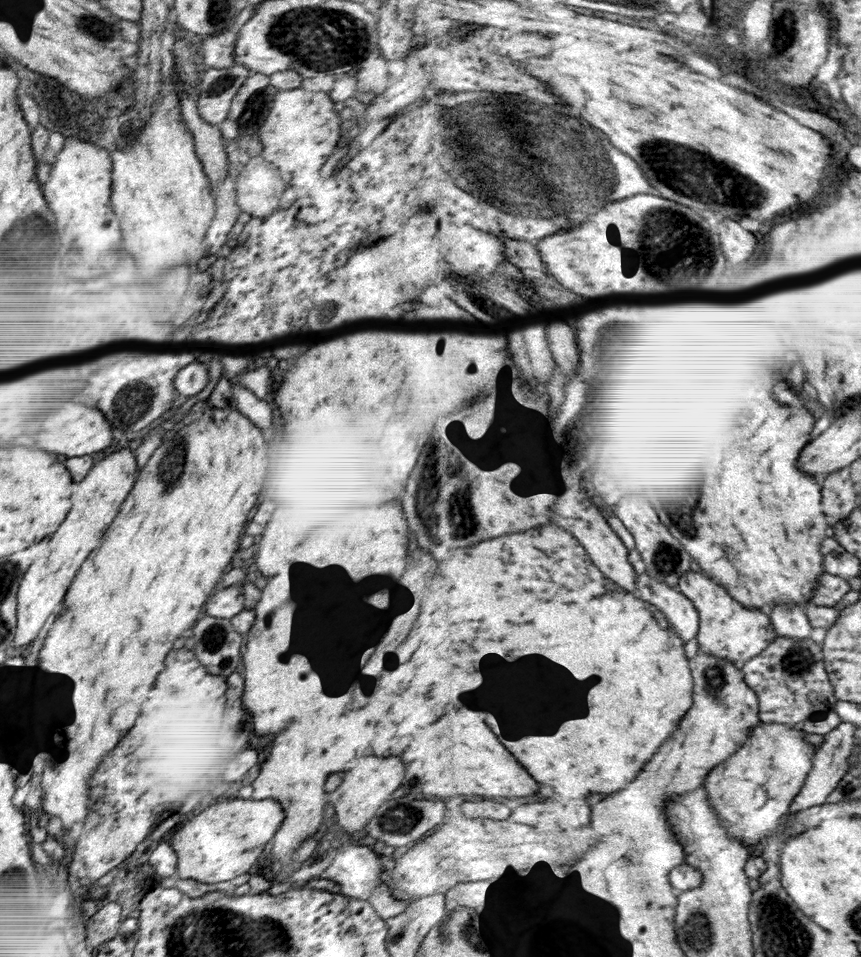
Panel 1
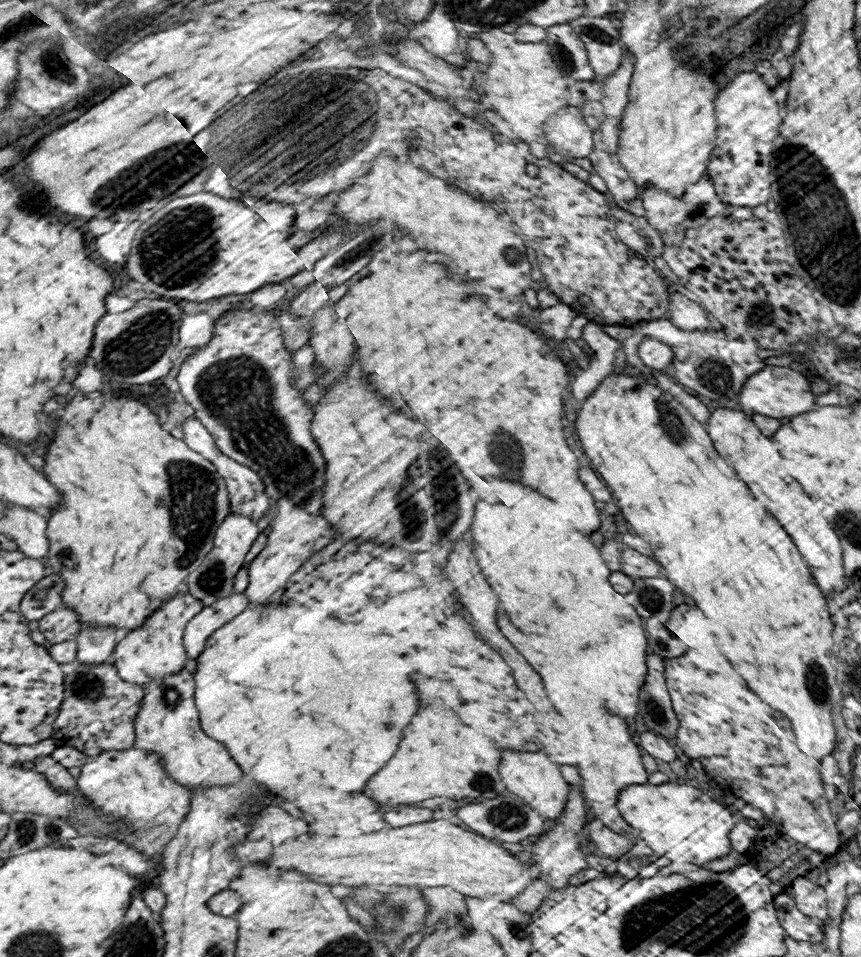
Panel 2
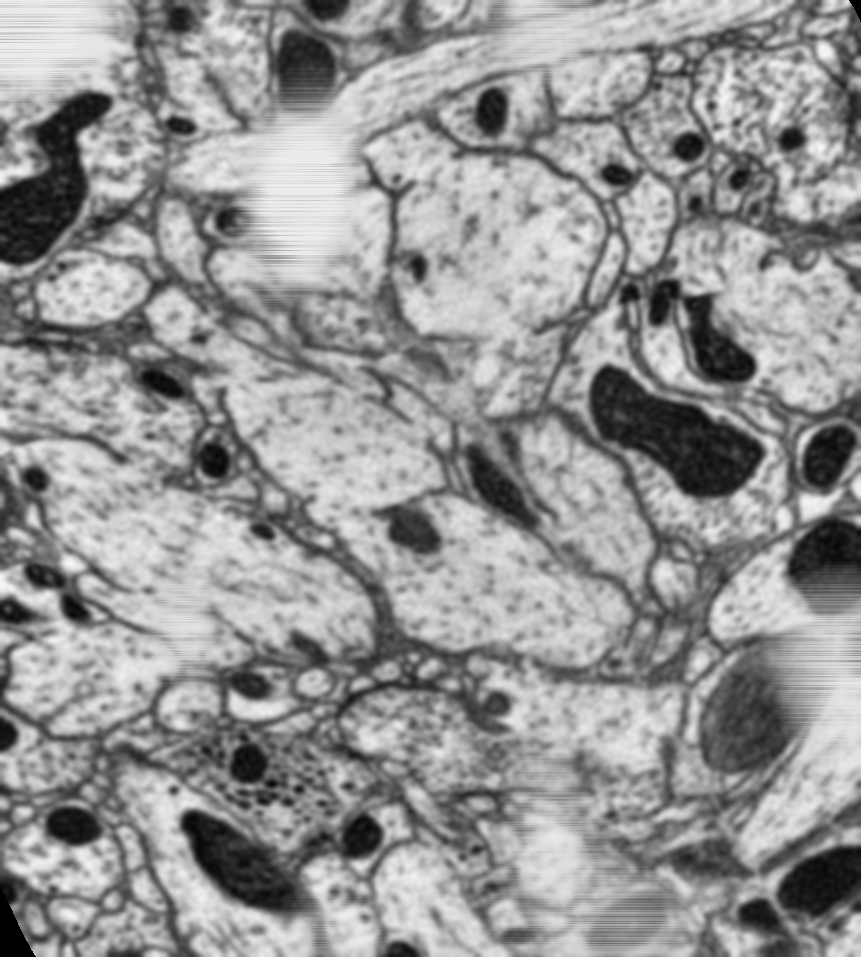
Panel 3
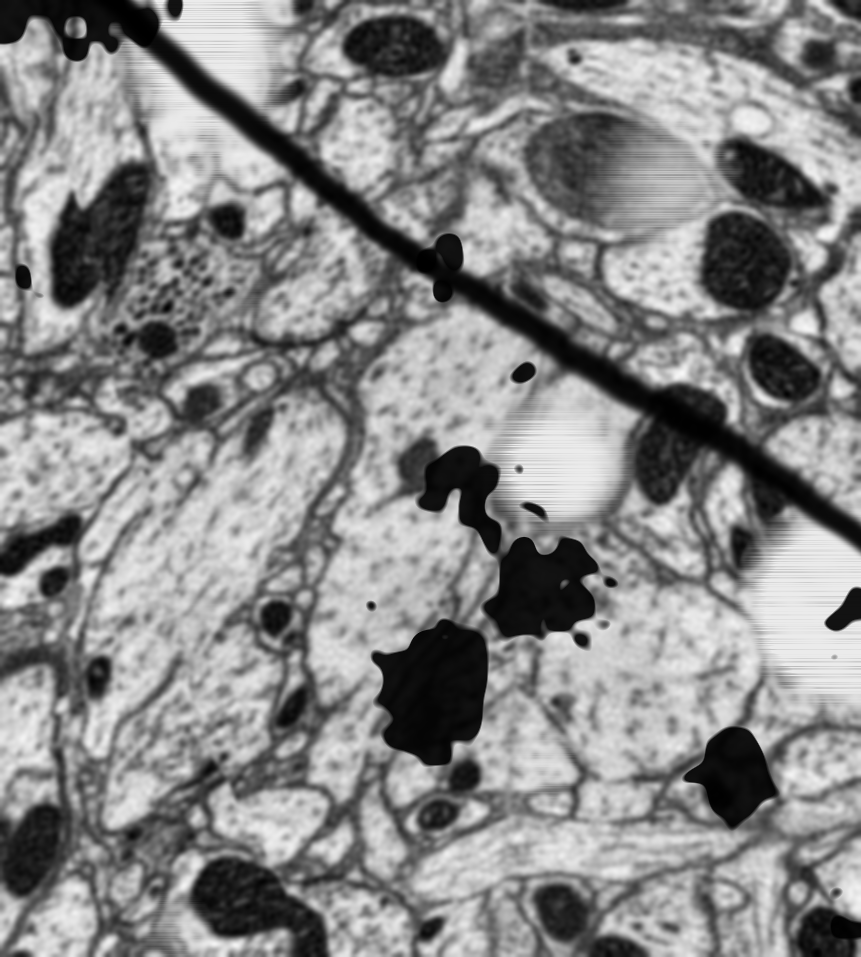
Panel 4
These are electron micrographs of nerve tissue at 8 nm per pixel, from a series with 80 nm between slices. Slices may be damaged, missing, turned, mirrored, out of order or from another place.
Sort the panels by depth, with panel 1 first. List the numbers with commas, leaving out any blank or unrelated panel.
1, 2, 4, 3

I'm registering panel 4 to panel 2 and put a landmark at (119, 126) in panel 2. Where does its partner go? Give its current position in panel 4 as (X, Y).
(815, 131)

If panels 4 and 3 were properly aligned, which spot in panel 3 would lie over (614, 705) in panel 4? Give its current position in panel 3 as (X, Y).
(445, 228)

